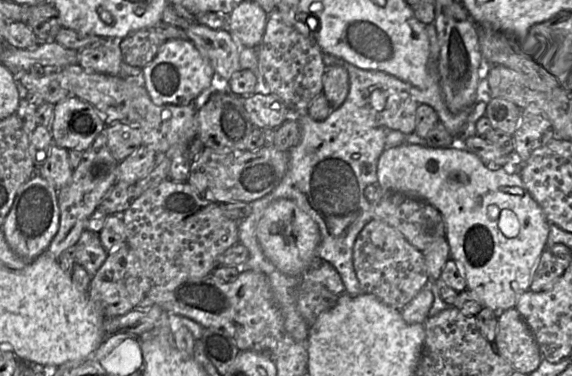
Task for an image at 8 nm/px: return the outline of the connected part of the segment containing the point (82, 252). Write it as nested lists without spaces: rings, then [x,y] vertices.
[[[85,229],[75,246],[73,257],[76,263],[80,264],[90,277],[93,277],[105,261],[108,252],[102,246],[99,233]]]

